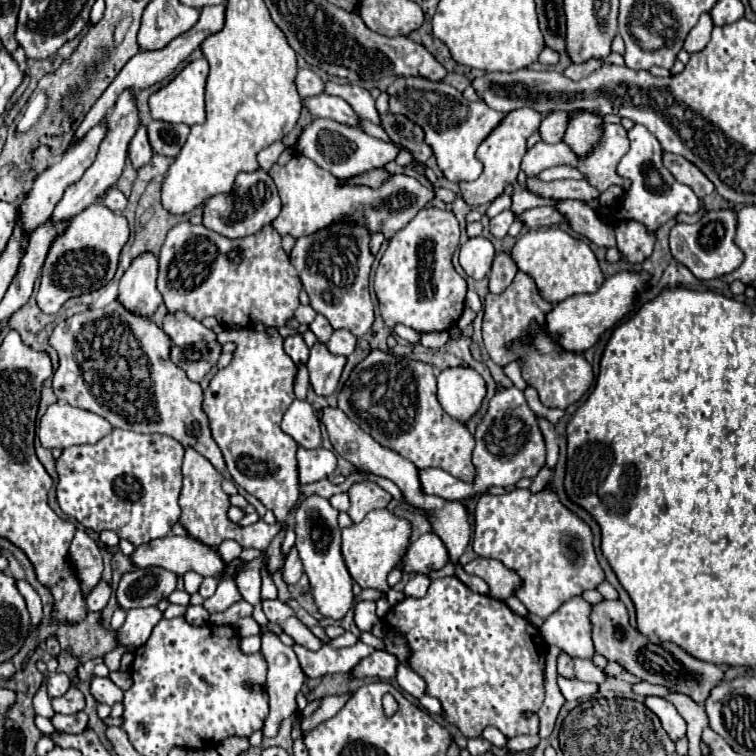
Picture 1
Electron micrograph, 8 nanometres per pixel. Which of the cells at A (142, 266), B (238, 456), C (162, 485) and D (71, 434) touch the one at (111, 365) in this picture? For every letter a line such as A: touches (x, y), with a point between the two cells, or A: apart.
A: touches (131, 309)
B: touches (211, 432)
C: touches (152, 433)
D: touches (88, 410)

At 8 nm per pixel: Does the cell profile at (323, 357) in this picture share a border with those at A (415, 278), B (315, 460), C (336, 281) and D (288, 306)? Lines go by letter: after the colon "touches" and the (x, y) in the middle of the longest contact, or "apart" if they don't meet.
A: apart
B: apart
C: apart
D: apart

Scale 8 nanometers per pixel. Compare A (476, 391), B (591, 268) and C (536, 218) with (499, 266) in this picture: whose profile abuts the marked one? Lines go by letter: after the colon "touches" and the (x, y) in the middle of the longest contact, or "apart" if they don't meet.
A: apart
B: touches (512, 261)
C: apart

